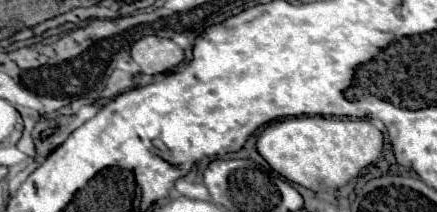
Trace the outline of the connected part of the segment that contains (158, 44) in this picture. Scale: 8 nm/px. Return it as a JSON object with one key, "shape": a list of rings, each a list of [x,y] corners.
{"shape":[[[143,36],[131,46],[131,58],[143,74],[161,74],[183,62],[183,48],[169,38]]]}

